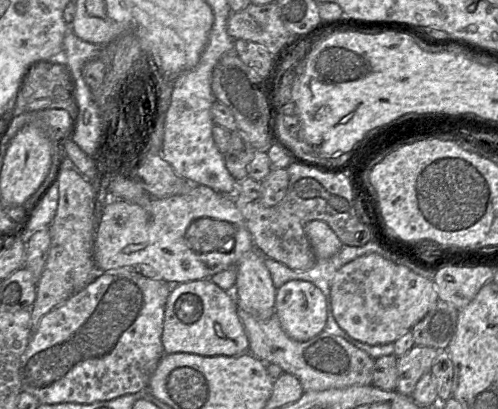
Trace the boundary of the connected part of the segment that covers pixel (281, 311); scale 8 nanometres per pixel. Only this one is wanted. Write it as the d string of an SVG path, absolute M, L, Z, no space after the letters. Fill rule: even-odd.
M290 280L276 291L275 315L290 338L305 342L325 330L326 298L313 283Z

